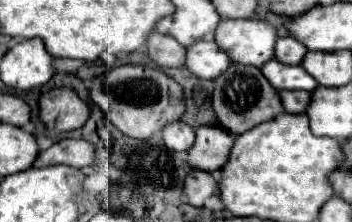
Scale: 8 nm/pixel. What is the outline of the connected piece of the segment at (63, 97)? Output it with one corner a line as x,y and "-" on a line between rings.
53,88
39,100
39,118
49,130
77,130
89,120
89,114
89,104
73,88

